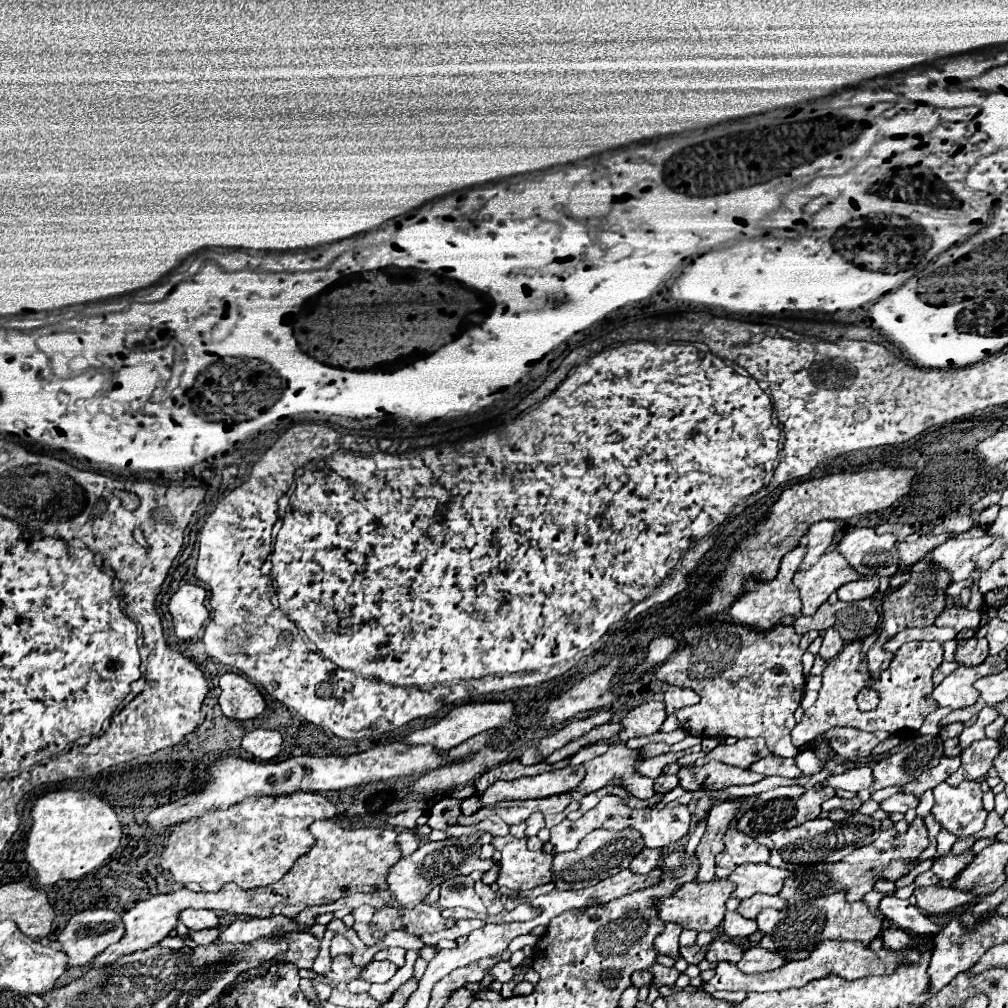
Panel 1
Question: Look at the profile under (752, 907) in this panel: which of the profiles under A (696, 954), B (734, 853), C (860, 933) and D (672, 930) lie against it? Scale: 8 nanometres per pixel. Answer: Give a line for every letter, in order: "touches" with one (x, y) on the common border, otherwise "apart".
A: apart
B: apart
C: touches (771, 907)
D: apart

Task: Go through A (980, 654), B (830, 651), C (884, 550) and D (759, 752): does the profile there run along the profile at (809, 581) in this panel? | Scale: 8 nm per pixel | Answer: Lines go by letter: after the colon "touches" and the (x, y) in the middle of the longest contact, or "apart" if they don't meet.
A: apart
B: apart
C: touches (849, 563)
D: apart

